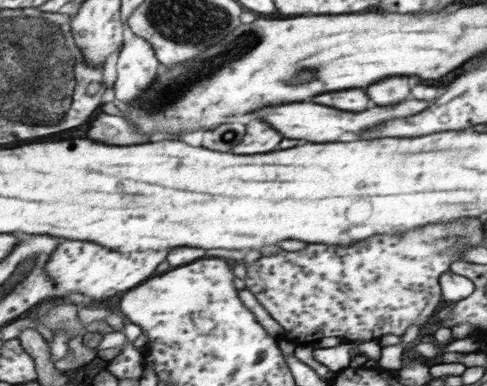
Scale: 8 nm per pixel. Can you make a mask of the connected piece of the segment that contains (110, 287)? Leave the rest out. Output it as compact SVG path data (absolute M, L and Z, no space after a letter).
M66 239L50 254L44 271L50 275L50 280L54 281L56 293L52 299L55 301L68 301L69 293L74 292L81 292L87 302L103 301L118 292L129 291L154 276L156 267L166 260L168 252L170 250L122 253L104 248L96 242Z

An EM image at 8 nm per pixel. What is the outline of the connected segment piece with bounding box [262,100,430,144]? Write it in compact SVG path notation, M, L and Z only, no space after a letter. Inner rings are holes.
M406 100L392 108L370 108L370 110L364 110L362 114L350 114L350 112L340 112L334 108L320 106L320 104L312 104L312 102L290 102L290 104L278 104L276 108L274 106L262 108L262 120L270 122L270 126L274 126L276 130L282 130L282 134L286 134L286 138L308 140L308 142L320 144L320 142L334 142L344 132L352 132L352 134L360 136L360 132L366 130L368 126L376 126L388 118L410 116L410 114L422 112L428 106L430 106L428 100Z

